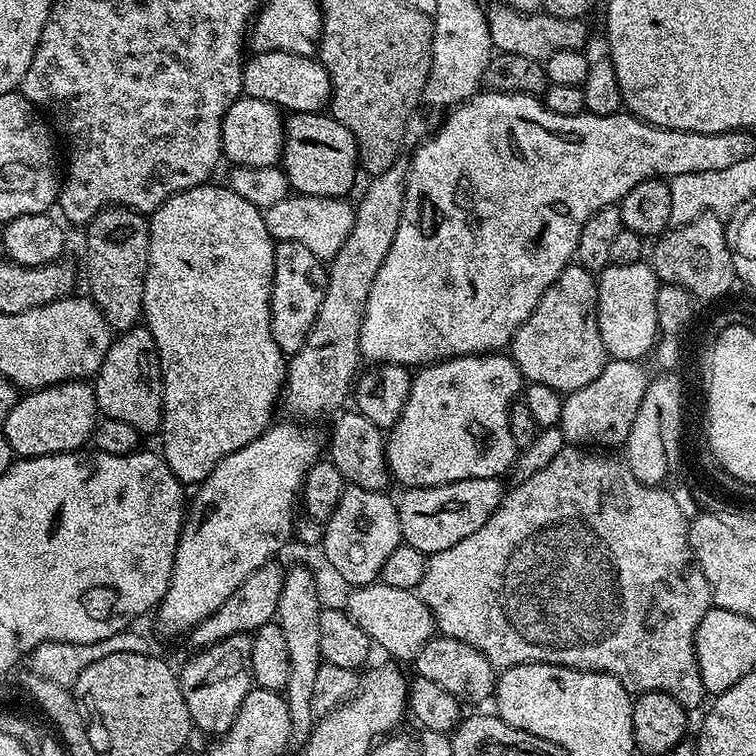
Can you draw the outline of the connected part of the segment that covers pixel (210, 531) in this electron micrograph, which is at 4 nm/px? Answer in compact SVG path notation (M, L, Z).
M292 422L289 423L289 428L276 428L277 426L270 426L266 431L263 432L263 434L254 442L250 442L246 446L242 446L242 450L234 450L232 453L229 454L229 456L224 456L221 458L220 461L218 461L217 464L215 464L209 471L209 474L207 478L205 478L204 481L199 484L199 486L195 489L196 497L191 497L190 500L190 507L187 509L186 512L186 519L184 521L184 529L180 531L180 541L178 542L178 550L174 554L174 570L170 574L170 586L168 587L168 593L163 596L162 599L160 599L158 607L155 609L154 617L156 616L156 624L158 627L161 628L162 631L165 632L168 636L176 636L179 634L179 632L184 632L184 634L191 633L192 629L196 627L196 624L198 622L202 622L204 619L206 619L207 616L210 614L214 614L214 610L218 610L218 606L222 606L222 602L226 602L226 598L230 598L230 594L234 594L234 590L238 590L238 586L242 586L242 582L246 582L246 578L250 578L250 574L254 574L254 570L258 570L263 566L263 564L267 563L268 561L271 561L273 558L279 557L278 554L280 551L284 548L284 543L291 541L293 539L293 521L294 521L294 513L292 514L292 503L297 503L298 497L301 495L303 486L304 486L304 475L310 471L312 468L312 465L316 463L317 460L321 459L322 456L322 440L319 440L318 437L315 436L314 433L311 432L311 427L304 426L301 427L299 423Z

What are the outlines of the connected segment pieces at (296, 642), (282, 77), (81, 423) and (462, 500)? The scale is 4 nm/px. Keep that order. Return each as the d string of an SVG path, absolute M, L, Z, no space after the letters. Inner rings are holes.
M296 566L288 568L284 573L281 597L278 599L275 623L279 624L282 635L286 637L286 651L290 654L290 678L286 678L283 690L284 701L290 710L290 730L292 731L292 744L302 746L312 733L312 726L318 716L314 711L316 703L316 683L320 677L322 661L318 641L322 634L318 630L321 604L318 600L318 591L315 590L315 578L311 570Z
M257 52L244 61L243 95L262 98L285 113L318 112L329 107L332 98L330 74L319 59L289 52Z
M91 383L52 384L48 388L29 391L17 399L10 414L6 414L2 435L10 442L13 453L20 458L74 452L91 441L97 419L96 390Z
M466 478L458 482L450 482L442 486L430 486L429 488L410 488L403 494L404 497L399 497L398 507L400 509L400 534L403 543L409 544L414 550L431 554L433 552L441 552L442 550L450 550L450 546L456 545L457 542L462 542L462 538L470 538L470 534L474 534L474 530L479 530L481 526L486 526L486 522L490 518L490 514L494 514L500 508L501 502L504 501L506 488L500 485L501 481L497 478Z

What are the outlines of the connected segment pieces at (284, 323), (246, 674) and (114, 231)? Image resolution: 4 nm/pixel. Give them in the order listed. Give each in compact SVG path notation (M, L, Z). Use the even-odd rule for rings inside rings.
M281 240L276 244L270 330L274 334L274 342L278 342L284 353L291 354L302 350L318 318L318 306L322 306L325 283L325 265L314 254L310 254L310 250L302 246L302 242Z
M234 634L208 648L199 649L195 653L197 656L179 665L182 698L186 698L186 710L190 710L190 718L197 733L205 732L211 738L219 738L230 730L246 694L254 687L250 666L251 649L251 635Z
M103 208L86 226L88 288L113 333L127 332L141 323L144 310L144 279L150 258L149 217L133 208Z

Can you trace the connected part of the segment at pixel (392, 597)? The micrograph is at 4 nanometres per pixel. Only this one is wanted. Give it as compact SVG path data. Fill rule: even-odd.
M383 582L364 584L361 588L352 588L348 594L346 605L348 617L358 626L362 626L364 633L372 640L377 649L385 648L397 661L411 661L420 653L420 648L426 641L431 640L436 632L436 623L432 612L420 600L419 591L398 586L386 586Z

